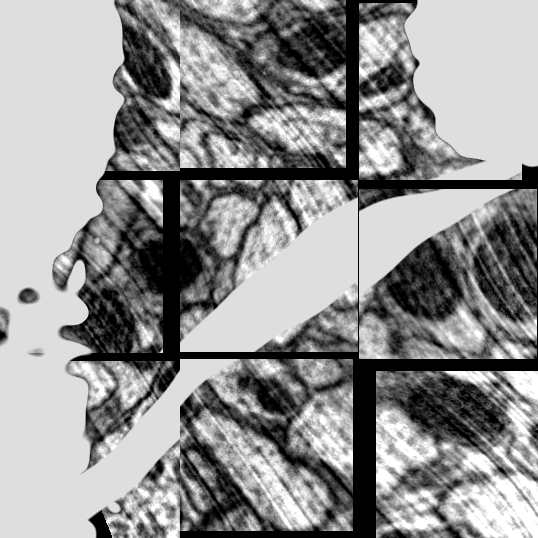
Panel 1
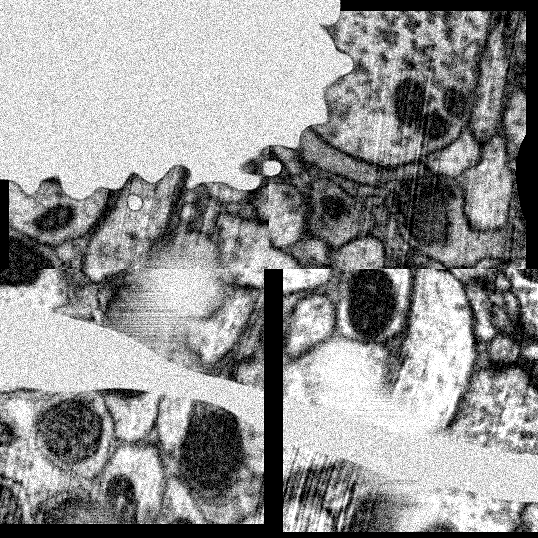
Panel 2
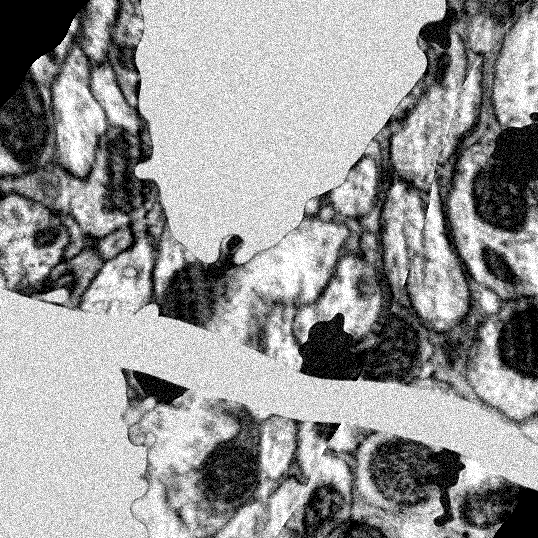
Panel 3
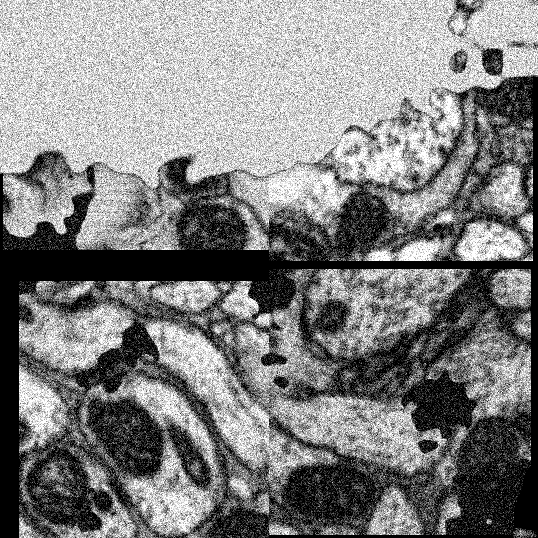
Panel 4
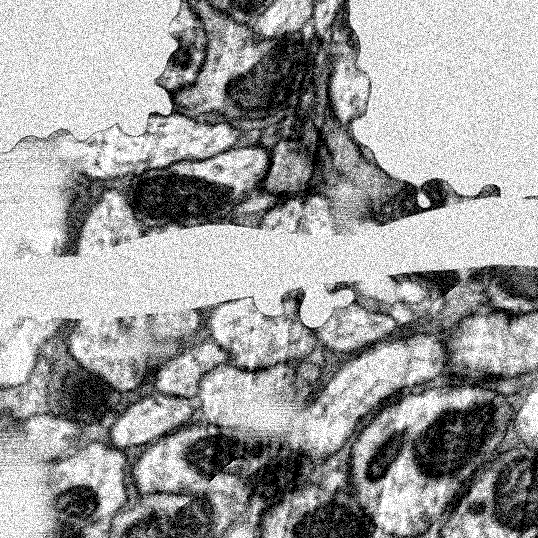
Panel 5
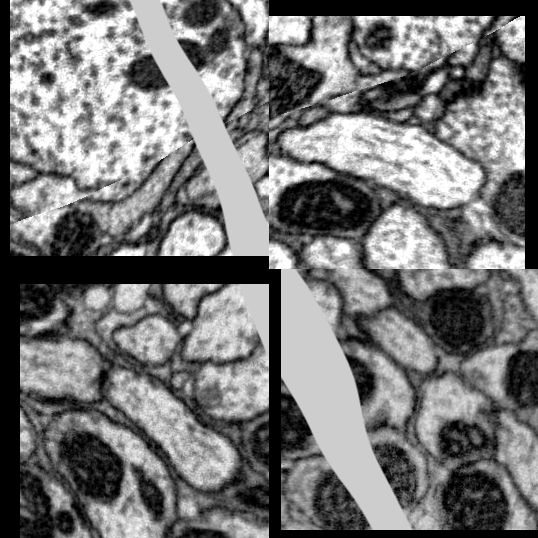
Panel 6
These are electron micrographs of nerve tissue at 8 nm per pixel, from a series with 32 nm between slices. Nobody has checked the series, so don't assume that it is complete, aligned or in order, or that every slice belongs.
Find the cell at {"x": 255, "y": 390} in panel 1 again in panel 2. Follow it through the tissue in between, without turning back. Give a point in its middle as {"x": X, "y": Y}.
{"x": 375, "y": 289}

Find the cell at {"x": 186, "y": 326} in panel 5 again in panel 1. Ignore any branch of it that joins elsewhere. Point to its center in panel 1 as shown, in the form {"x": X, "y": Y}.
{"x": 317, "y": 368}

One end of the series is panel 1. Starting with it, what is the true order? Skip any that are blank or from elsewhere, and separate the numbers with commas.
1, 2, 3, 6, 4, 5

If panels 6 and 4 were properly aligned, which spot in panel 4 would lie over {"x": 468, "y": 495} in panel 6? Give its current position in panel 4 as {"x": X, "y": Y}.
{"x": 207, "y": 225}

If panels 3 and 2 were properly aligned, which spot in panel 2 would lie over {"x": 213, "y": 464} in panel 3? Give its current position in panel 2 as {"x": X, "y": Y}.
{"x": 229, "y": 449}

